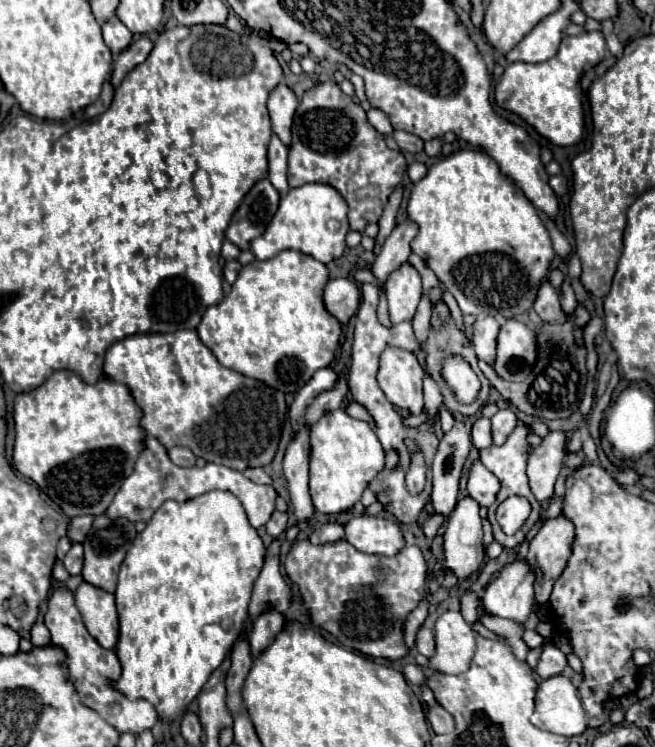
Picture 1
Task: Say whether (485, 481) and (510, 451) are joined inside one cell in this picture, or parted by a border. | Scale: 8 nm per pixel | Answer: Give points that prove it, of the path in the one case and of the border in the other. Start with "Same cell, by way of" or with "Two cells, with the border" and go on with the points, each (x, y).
Two cells, with the border (479, 460), (486, 469), (489, 469), (498, 477), (501, 483), (501, 489), (496, 502), (488, 508)

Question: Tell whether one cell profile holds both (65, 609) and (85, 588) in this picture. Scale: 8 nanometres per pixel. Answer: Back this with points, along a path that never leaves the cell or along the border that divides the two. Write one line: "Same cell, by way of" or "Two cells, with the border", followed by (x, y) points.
Two cells, with the border (74, 592), (76, 607), (80, 612), (88, 633), (104, 649), (115, 650)

